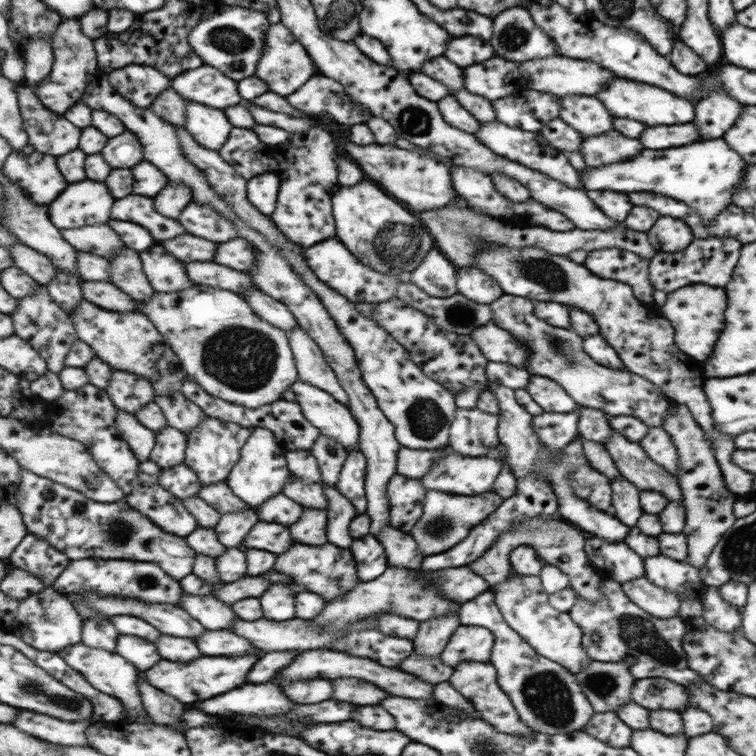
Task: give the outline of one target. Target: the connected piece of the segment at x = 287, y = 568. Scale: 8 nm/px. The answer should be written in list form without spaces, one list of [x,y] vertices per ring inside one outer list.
[[[294,541],[284,554],[278,555],[273,568],[288,576],[298,589],[306,588],[308,592],[319,594],[326,603],[350,592],[360,583],[351,551],[329,543],[324,546],[306,546]]]

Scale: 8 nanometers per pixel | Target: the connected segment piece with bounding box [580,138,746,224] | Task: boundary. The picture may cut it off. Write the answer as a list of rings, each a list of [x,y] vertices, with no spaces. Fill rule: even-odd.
[[[722,138],[694,142],[666,150],[642,150],[634,160],[622,164],[608,164],[606,168],[588,168],[582,173],[583,190],[614,192],[654,192],[676,198],[701,216],[709,224],[733,203],[734,193],[743,181],[745,160]]]

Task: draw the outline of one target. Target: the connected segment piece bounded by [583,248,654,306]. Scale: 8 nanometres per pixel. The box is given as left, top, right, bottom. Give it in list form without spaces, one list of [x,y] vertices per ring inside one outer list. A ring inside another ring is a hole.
[[[603,248],[589,252],[583,265],[598,277],[614,278],[616,281],[632,286],[633,295],[640,302],[653,306],[654,288],[648,280],[648,264],[650,263],[650,259],[644,260],[637,254],[620,250],[620,248],[616,250]]]

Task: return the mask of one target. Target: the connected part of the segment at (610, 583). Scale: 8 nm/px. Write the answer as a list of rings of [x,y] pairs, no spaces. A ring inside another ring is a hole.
[[[605,579],[601,582],[600,587],[603,597],[597,603],[579,597],[573,606],[574,608],[567,613],[571,620],[582,629],[584,633],[582,646],[585,647],[590,658],[600,662],[623,662],[623,660],[630,658],[632,663],[629,664],[629,671],[636,679],[667,678],[684,687],[706,683],[699,674],[690,670],[687,663],[687,654],[682,646],[682,639],[689,625],[687,620],[678,615],[670,619],[658,619],[647,614],[624,594],[622,585],[618,581]],[[592,635],[598,635],[599,641],[594,642]]]

